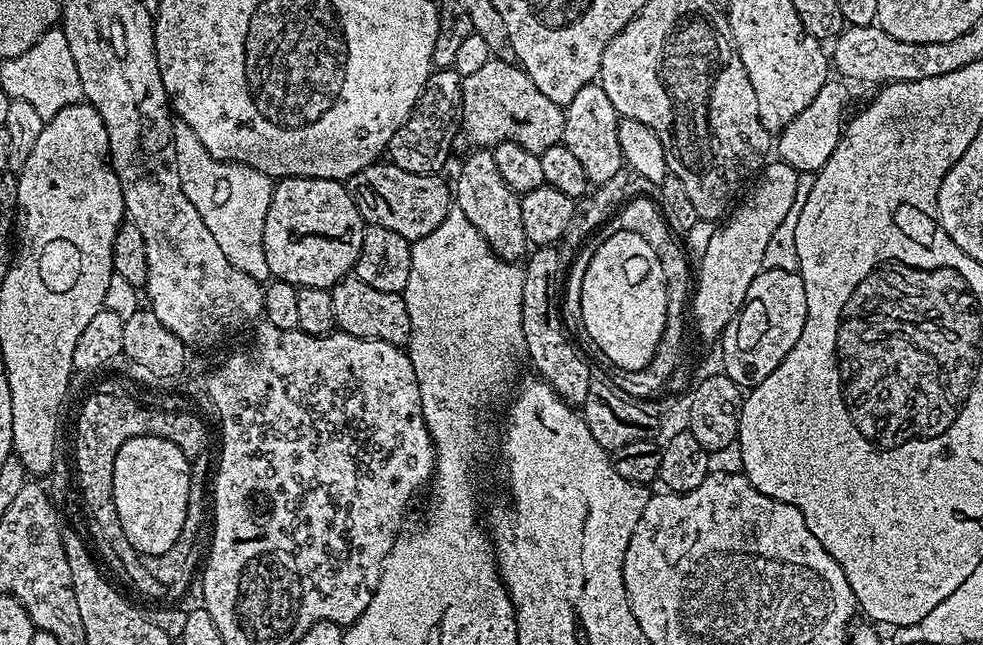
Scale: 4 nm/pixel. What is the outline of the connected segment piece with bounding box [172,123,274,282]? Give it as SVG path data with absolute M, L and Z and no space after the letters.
M177 123L172 129L172 141L178 162L178 178L182 182L182 190L190 202L194 202L194 210L202 214L202 222L206 222L210 234L218 241L222 254L238 270L250 274L250 278L264 282L272 276L270 266L266 266L264 253L264 231L266 230L266 210L270 210L270 198L274 187L273 177L265 172L254 170L245 164L234 164L230 160L213 160L208 155L206 146L194 138L194 130L190 126Z

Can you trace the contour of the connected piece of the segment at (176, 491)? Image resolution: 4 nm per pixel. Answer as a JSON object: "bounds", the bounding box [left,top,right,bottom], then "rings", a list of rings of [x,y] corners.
{"bounds":[114,436,192,556],"rings":[[[157,436],[130,438],[114,458],[114,506],[126,538],[141,556],[161,556],[178,542],[190,502],[192,464],[174,442]]]}

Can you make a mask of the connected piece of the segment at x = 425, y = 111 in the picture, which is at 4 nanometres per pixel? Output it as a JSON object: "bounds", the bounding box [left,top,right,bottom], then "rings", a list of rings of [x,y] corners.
{"bounds":[387,68,462,176],"rings":[[[437,68],[428,75],[426,86],[406,122],[390,138],[387,159],[394,166],[402,170],[410,170],[410,174],[419,176],[435,176],[443,173],[444,163],[448,160],[448,155],[452,152],[452,132],[454,136],[454,125],[457,123],[460,115],[460,99],[462,98],[462,86],[460,85],[462,77],[456,72],[455,68]]]}

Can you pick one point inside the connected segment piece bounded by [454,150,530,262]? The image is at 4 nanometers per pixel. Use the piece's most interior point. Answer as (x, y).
(494, 210)

